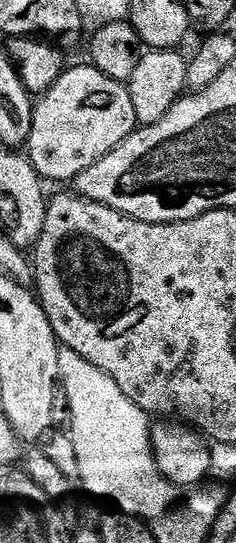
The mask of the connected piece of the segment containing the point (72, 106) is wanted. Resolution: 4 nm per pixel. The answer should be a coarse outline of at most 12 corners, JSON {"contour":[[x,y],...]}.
{"contour":[[66,67],[36,101],[27,159],[77,175],[138,127],[122,81]]}

